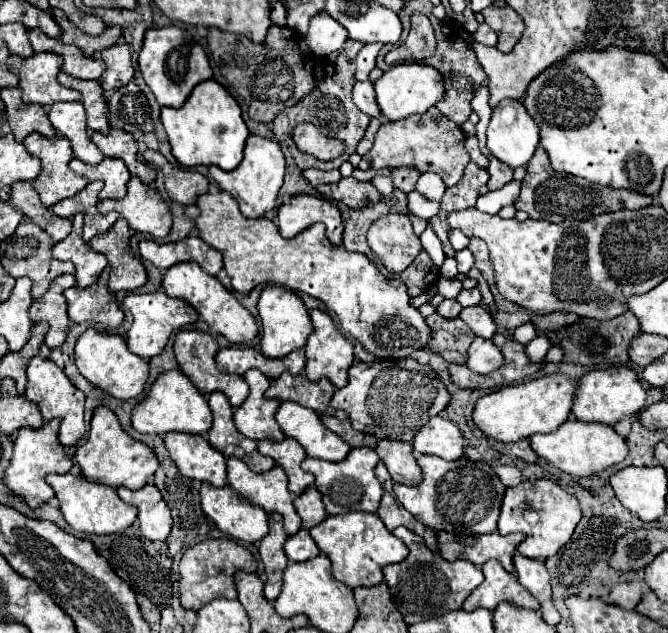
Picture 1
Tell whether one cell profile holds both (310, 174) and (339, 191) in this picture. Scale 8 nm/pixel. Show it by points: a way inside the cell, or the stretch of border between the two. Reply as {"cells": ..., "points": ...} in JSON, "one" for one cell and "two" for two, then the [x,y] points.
{"cells":"two","points":[[316,188],[318,185],[321,184],[337,183],[342,177]]}

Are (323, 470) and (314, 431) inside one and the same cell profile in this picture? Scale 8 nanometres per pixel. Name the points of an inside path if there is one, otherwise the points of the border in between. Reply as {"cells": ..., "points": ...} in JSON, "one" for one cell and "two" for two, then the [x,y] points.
{"cells":"two","points":[[307,456],[315,457],[316,459],[320,458],[324,461],[338,462],[343,461],[348,456],[348,453],[350,453],[351,448]]}

